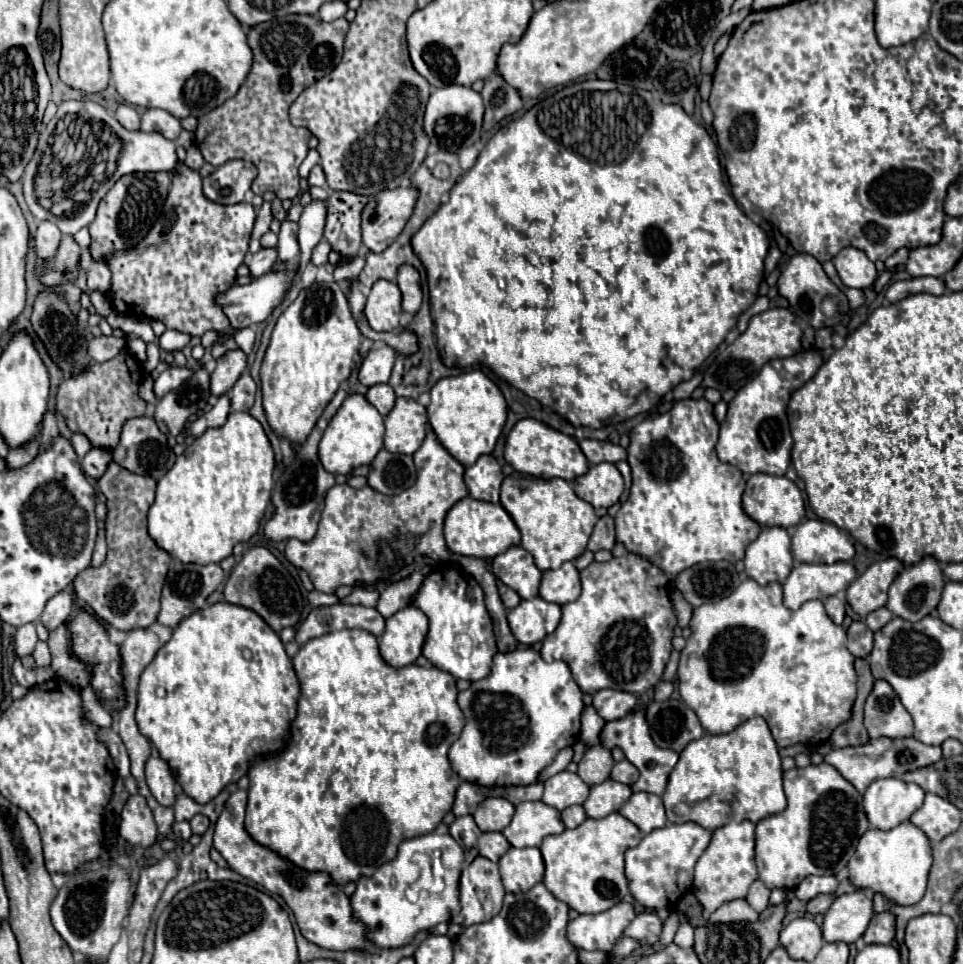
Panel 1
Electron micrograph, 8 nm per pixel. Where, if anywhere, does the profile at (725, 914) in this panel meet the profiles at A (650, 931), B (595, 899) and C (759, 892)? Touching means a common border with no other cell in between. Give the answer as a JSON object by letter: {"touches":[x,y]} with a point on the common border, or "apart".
{"A":"apart","B":"apart","C":{"touches":[751,906]}}

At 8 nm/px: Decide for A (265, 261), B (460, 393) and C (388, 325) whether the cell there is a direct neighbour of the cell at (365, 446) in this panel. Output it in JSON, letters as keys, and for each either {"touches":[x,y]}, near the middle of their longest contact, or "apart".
{"A":"apart","B":"apart","C":"apart"}

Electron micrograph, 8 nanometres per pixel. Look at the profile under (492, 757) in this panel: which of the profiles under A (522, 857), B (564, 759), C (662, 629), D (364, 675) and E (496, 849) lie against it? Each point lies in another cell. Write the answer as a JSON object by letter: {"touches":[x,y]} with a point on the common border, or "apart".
{"A":"apart","B":{"touches":[551,761]},"C":{"touches":[567,667]},"D":{"touches":[457,738]},"E":"apart"}

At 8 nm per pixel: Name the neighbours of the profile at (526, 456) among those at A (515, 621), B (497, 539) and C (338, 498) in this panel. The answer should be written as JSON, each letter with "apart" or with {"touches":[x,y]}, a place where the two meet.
{"A":"apart","B":"apart","C":"apart"}

